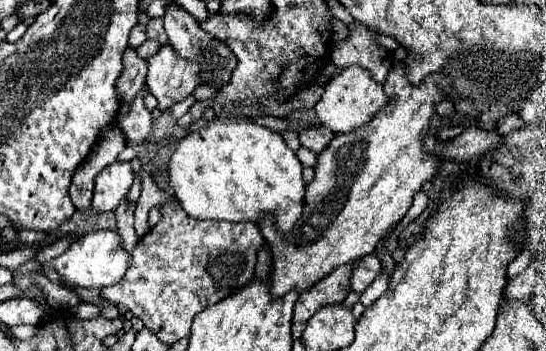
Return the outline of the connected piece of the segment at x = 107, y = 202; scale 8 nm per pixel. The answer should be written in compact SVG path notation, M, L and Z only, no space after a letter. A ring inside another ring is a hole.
M114 162L114 164L106 166L96 176L92 208L96 212L116 210L118 202L122 198L126 198L130 186L132 186L132 180L134 180L134 172L132 172L130 162Z

